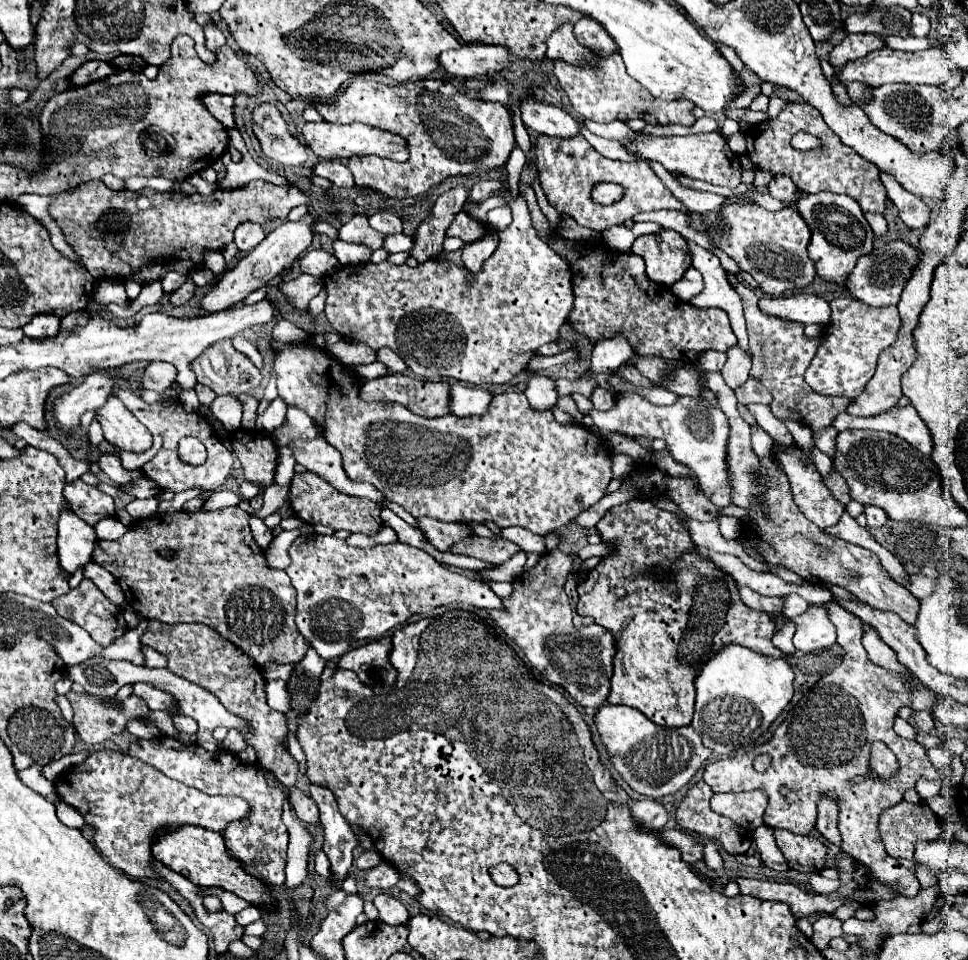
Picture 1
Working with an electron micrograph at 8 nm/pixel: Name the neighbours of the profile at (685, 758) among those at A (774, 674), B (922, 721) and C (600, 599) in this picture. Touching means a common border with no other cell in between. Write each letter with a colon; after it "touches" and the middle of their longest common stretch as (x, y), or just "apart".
A: touches (701, 740)
B: apart
C: touches (647, 716)

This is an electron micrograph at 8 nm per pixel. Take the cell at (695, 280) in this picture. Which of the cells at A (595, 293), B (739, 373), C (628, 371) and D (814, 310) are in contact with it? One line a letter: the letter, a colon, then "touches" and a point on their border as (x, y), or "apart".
A: touches (677, 296)
B: apart
C: apart
D: apart

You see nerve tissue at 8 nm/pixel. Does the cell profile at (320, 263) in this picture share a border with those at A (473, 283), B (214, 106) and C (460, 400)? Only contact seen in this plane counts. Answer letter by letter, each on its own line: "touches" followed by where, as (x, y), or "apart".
A: touches (331, 271)
B: apart
C: apart

